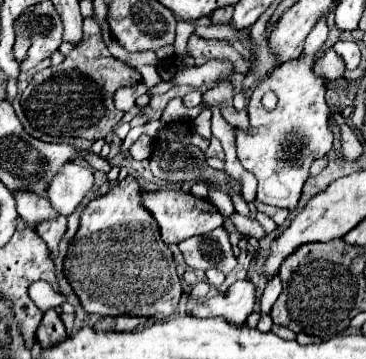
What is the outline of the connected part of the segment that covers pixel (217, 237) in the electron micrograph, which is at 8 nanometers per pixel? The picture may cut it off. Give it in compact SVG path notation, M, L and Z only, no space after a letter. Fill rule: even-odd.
M222 227L208 235L190 237L188 241L178 243L178 247L184 253L186 265L196 271L218 269L224 275L230 275L238 265L238 257L232 251L228 233Z

